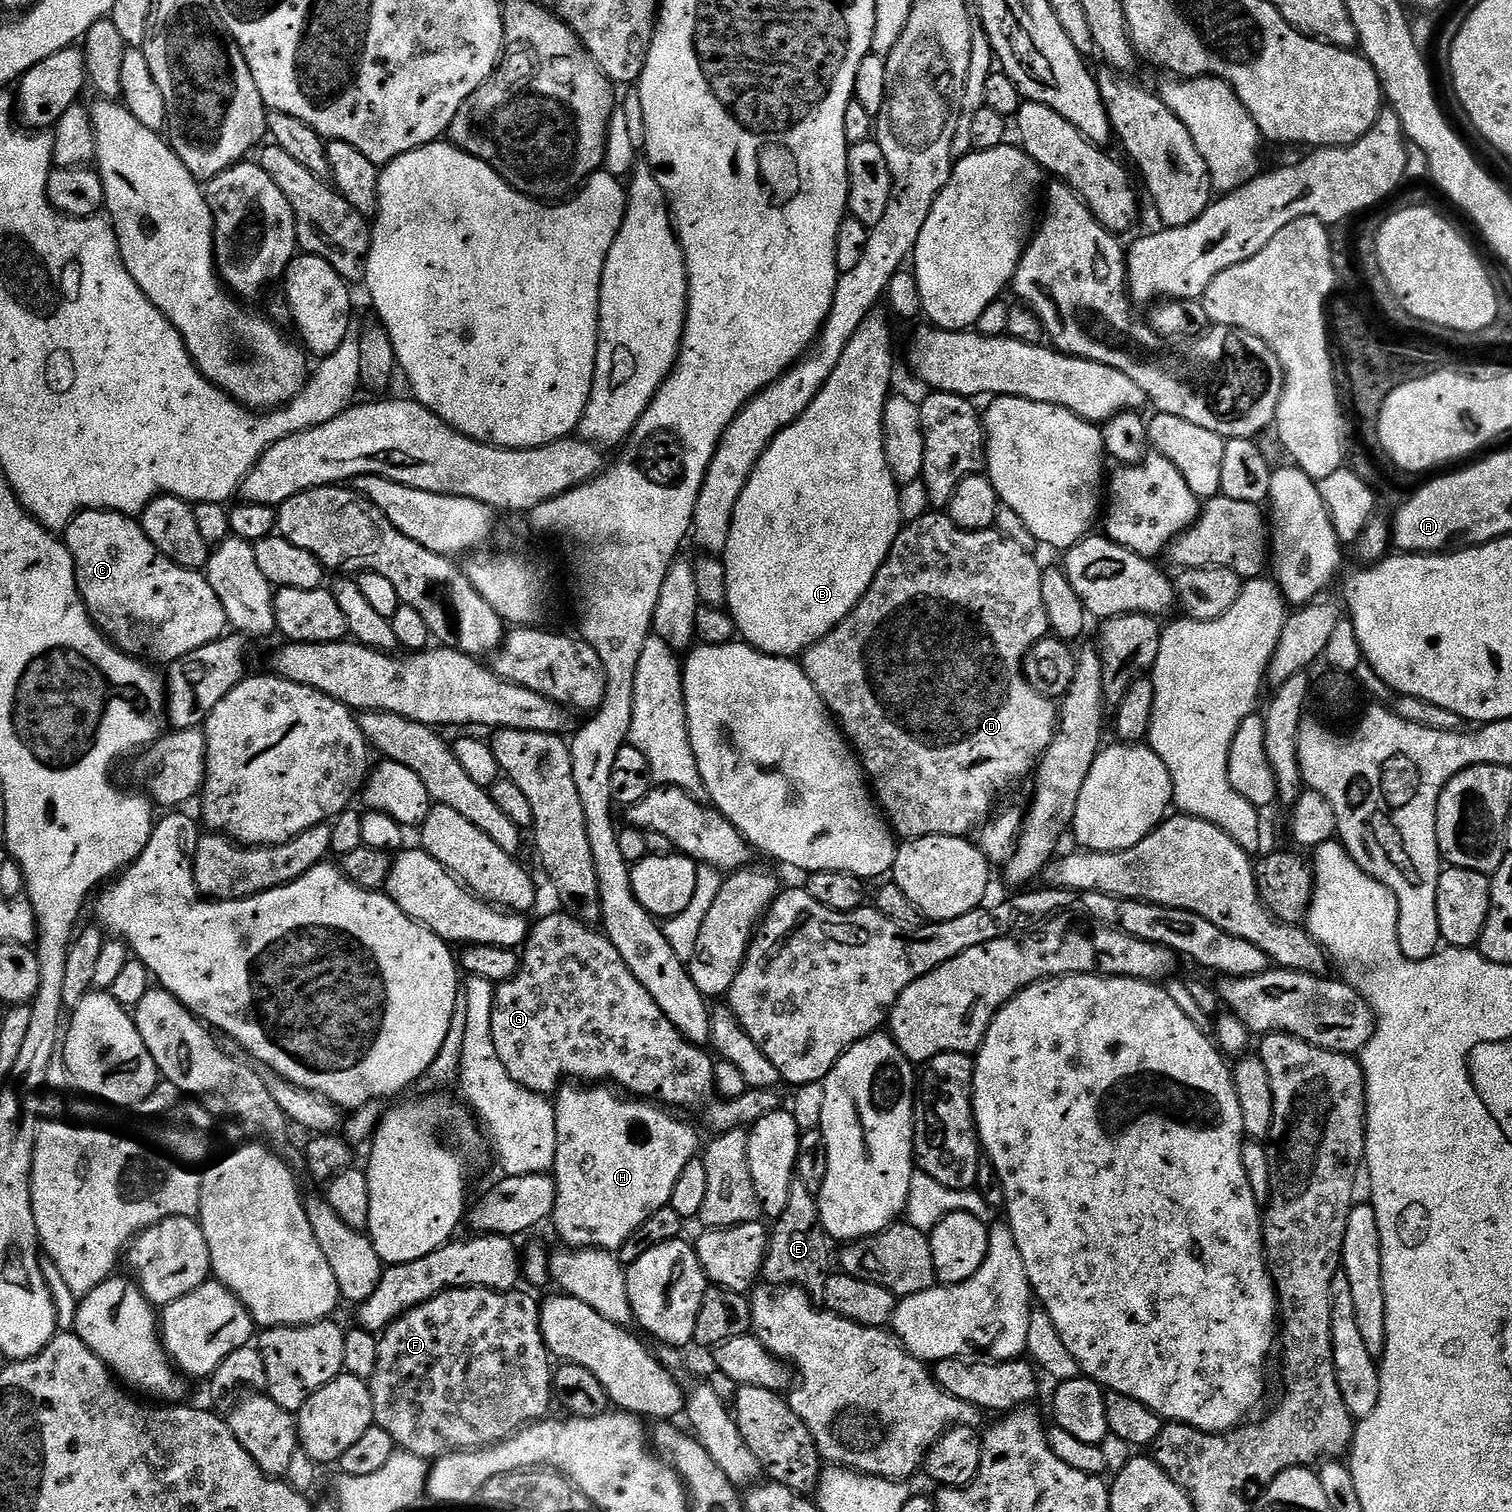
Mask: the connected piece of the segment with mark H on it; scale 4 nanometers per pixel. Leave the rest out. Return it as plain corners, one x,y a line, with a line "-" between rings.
608,1086
561,1087
555,1093
554,1107
556,1208
552,1211
551,1223
556,1224
557,1234
568,1243
565,1245
569,1249
619,1250
650,1214
671,1205
678,1177
689,1162
697,1159
702,1140
700,1144
695,1126
679,1120
675,1111
655,1102
617,1094

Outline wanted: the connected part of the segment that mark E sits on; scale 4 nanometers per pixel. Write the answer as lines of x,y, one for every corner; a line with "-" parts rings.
793,1179
786,1210
782,1210
782,1214
775,1217
773,1224
776,1225
771,1225
770,1228
763,1279
776,1290
791,1286
804,1289
813,1298
823,1297
826,1282
834,1272
834,1252
832,1256
831,1248
833,1245
820,1221
820,1206
817,1197
812,1196
810,1190
806,1190
806,1186
802,1186
800,1180

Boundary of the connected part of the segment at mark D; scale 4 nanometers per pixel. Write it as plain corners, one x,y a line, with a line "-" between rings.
936,510
918,518
918,522
901,527
886,562
882,562
870,590
866,590
858,606
854,606
851,614
830,635
822,637
802,656
804,673
859,756
877,805
893,833
904,840
923,836
968,836
972,831
983,829
993,815
992,807
1000,792
1018,783
1023,776
1033,775
1056,733
1057,705
1035,692
1024,677
1026,654
1050,632
1046,602
1042,602
1042,564
1035,560
1037,557
1033,553
1022,550
1015,538
1007,540
1004,536
1007,535
996,530
964,532
950,517

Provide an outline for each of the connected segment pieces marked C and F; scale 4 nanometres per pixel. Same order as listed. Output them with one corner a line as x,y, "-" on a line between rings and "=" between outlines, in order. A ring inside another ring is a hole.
89,510
86,512
79,512
79,514
77,514
77,516
74,517
70,523
68,523
67,529
63,533
62,539
64,543
68,545
70,554
74,558
76,585
80,591
82,602
90,614
90,618
104,618
104,622
106,622
106,618
108,618
108,616
106,616
106,614
108,614
108,610
112,610
112,612
114,612
114,594
124,594
124,586
130,586
130,572
134,572
134,570
144,570
144,564
146,564
146,562
150,562
150,558
154,558
154,550
156,549
155,546
153,546
150,542
150,538
146,538
146,534
142,529
140,529
139,523
137,523
135,519
126,517
120,512
105,512
103,510
=
452,1288
451,1291
443,1292
430,1302
402,1314
382,1333
378,1346
378,1370
374,1370
370,1381
374,1424
375,1427
386,1430
390,1438
394,1438
397,1449
432,1462
450,1452
471,1452
491,1448
492,1445
500,1444
504,1440
511,1440
521,1428
535,1424
537,1420
543,1420
549,1415
548,1407
553,1407
554,1404
552,1391
554,1364
550,1359
548,1348
544,1345
544,1335
540,1329
540,1304
534,1297
520,1291
494,1292
485,1288

